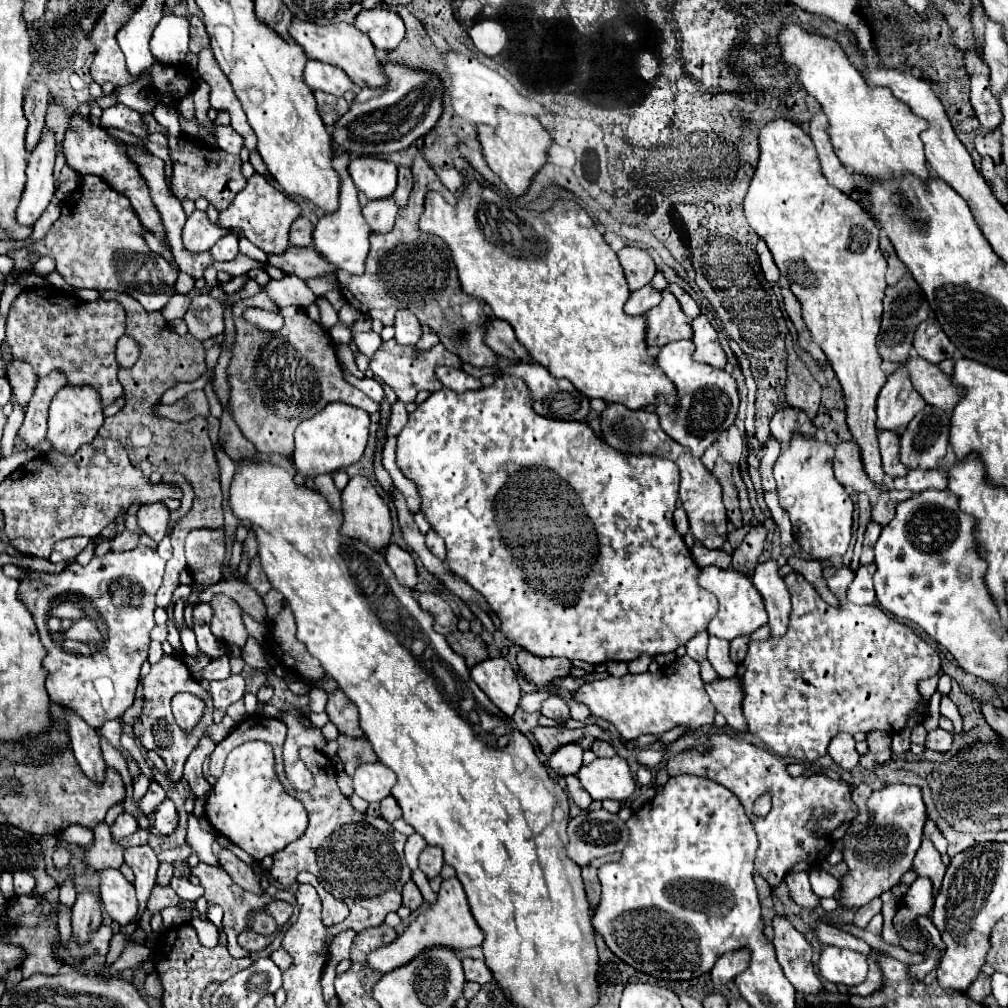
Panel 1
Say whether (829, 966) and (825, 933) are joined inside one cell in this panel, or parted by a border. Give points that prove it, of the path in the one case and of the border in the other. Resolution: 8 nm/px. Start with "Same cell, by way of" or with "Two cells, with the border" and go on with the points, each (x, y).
Two cells, with the border (824, 946), (833, 945), (836, 947), (853, 949), (854, 951), (859, 951), (862, 955), (865, 955), (869, 959)

